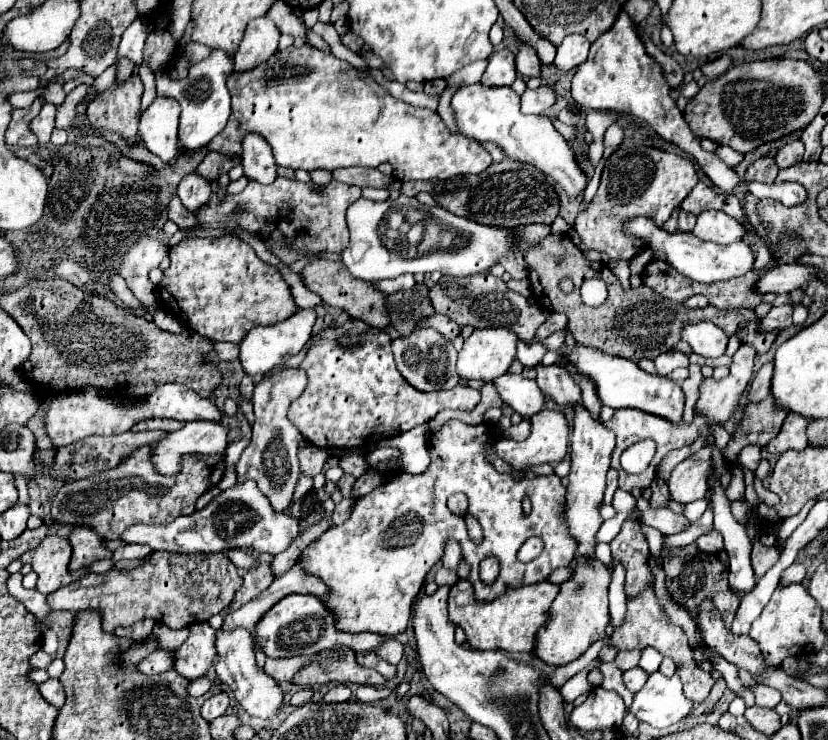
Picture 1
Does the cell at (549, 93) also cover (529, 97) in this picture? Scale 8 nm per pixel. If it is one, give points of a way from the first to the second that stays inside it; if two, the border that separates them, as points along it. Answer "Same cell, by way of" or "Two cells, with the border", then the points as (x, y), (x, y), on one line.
Same cell, by way of (541, 105)

